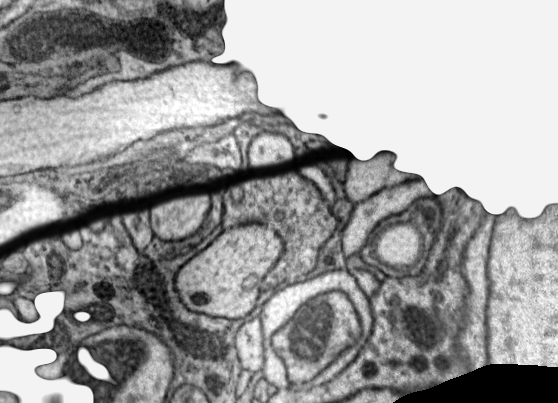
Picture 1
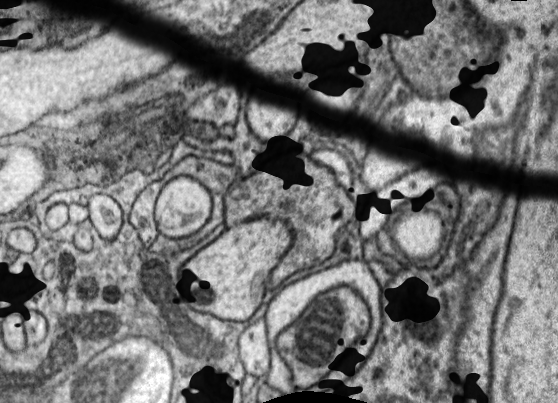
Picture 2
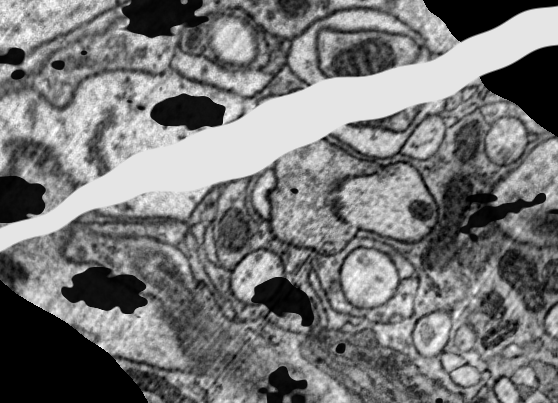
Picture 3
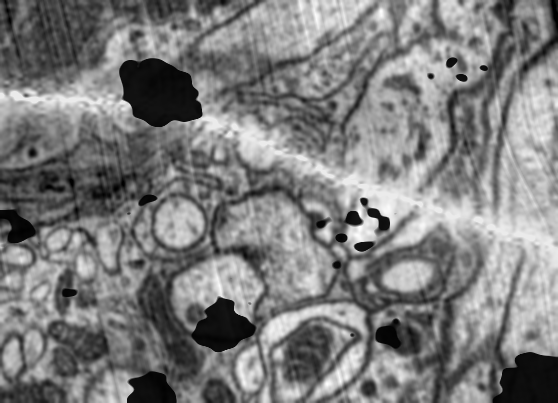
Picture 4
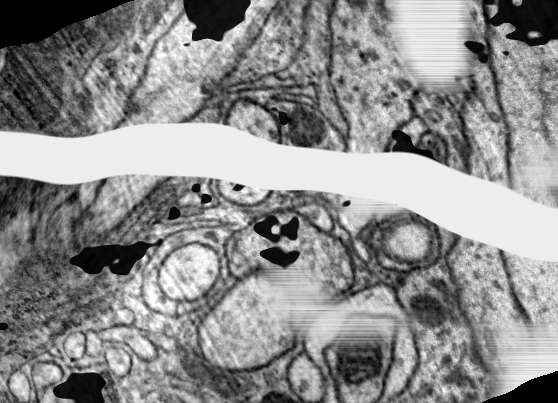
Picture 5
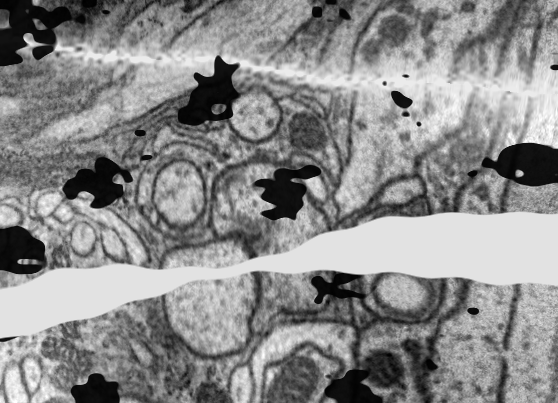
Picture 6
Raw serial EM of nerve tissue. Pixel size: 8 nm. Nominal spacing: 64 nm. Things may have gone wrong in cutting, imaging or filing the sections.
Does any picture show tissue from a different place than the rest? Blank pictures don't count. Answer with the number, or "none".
none

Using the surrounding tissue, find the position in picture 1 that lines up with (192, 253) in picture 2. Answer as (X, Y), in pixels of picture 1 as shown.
(186, 258)

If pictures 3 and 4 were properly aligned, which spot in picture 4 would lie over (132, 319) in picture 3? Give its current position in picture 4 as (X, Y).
(303, 23)

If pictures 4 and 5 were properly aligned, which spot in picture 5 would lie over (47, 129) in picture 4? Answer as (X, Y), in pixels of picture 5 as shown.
(4, 254)

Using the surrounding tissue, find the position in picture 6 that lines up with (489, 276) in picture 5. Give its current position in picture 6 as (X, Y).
(486, 353)

